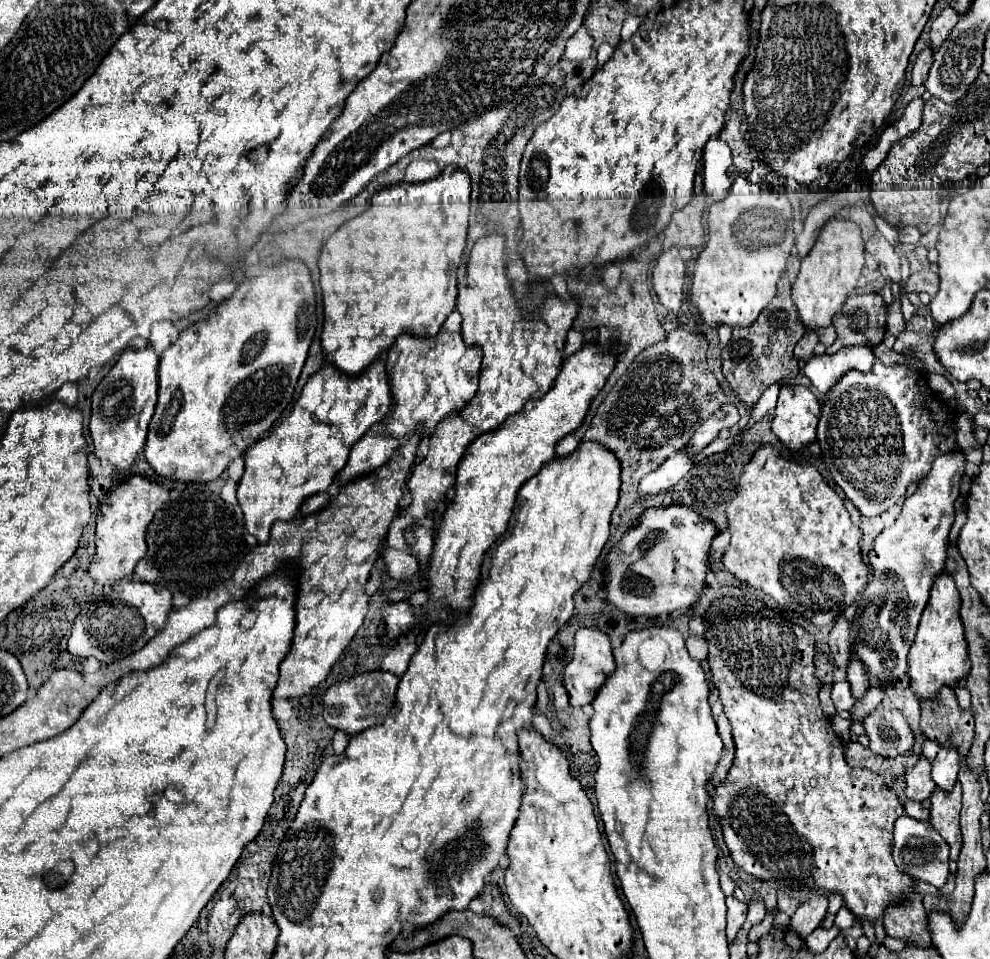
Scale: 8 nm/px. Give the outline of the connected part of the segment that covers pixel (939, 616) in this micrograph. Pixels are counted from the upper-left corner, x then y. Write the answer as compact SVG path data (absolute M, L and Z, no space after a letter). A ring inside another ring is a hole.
M944 572L930 592L930 600L922 612L922 620L908 654L910 690L920 702L936 700L940 688L944 686L950 688L960 686L970 672L968 646L964 640L964 628L960 624L958 608L960 608L960 596L956 592L956 584L952 584L952 576Z

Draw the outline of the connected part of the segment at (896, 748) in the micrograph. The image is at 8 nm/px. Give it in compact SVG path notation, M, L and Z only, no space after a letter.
M876 706L862 724L870 738L870 750L880 756L894 758L906 754L914 744L906 718L894 706Z

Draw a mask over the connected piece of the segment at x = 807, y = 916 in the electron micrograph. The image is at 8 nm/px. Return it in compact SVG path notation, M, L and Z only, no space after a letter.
M812 894L806 902L800 904L800 908L790 918L790 928L798 936L806 938L808 934L812 934L822 924L826 910L828 910L828 896Z

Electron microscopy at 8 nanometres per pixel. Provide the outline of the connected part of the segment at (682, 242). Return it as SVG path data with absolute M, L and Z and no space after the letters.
M694 196L690 204L672 214L668 228L664 230L662 248L698 248L704 242L704 226L702 226L704 198Z

